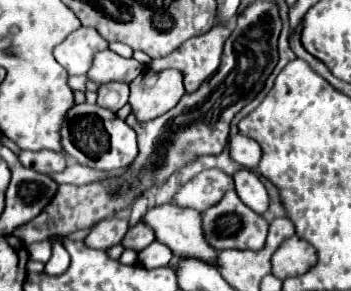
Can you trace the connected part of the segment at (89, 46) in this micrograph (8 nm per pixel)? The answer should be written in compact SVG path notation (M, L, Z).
M81 26L75 32L71 32L57 48L55 48L55 58L57 62L71 74L71 76L81 76L87 74L93 56L101 50L107 50L109 42L91 26Z

